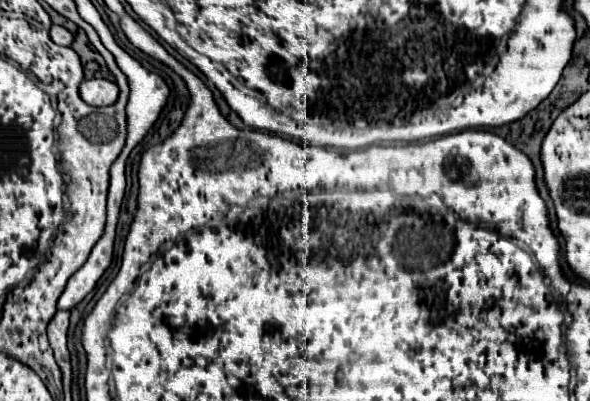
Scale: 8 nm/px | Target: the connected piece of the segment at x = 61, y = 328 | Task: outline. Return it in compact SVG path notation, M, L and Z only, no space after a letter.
M58 311L48 325L50 347L54 349L54 357L62 369L64 381L72 381L72 365L70 365L70 351L68 351L68 325L70 325L70 311Z

